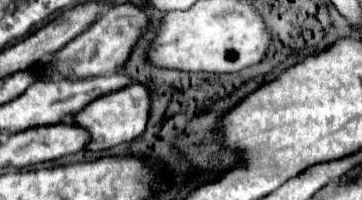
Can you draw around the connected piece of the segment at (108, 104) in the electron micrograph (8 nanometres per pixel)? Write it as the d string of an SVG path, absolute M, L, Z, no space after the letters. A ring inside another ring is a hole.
M130 83L122 89L108 91L100 97L96 97L92 103L88 103L84 109L72 113L72 121L78 127L84 127L90 133L88 141L88 151L102 151L116 147L120 143L128 143L134 137L138 137L148 123L148 109L150 109L150 97L148 89L140 83Z

